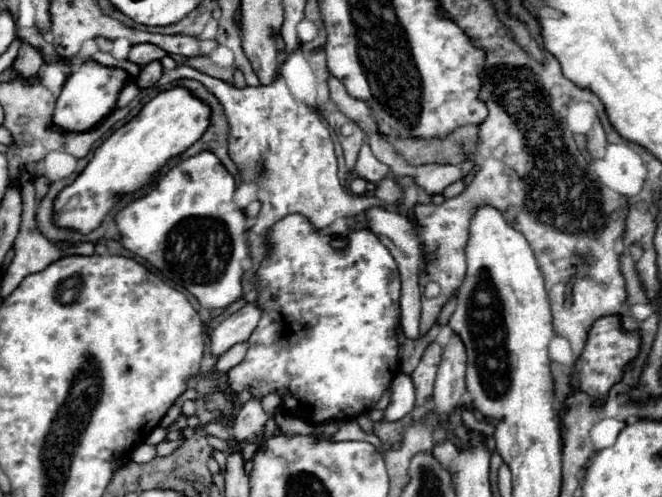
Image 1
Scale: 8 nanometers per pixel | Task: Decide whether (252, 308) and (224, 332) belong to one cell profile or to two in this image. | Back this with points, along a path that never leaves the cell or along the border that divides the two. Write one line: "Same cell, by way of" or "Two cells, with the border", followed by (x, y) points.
Same cell, by way of (240, 320)

